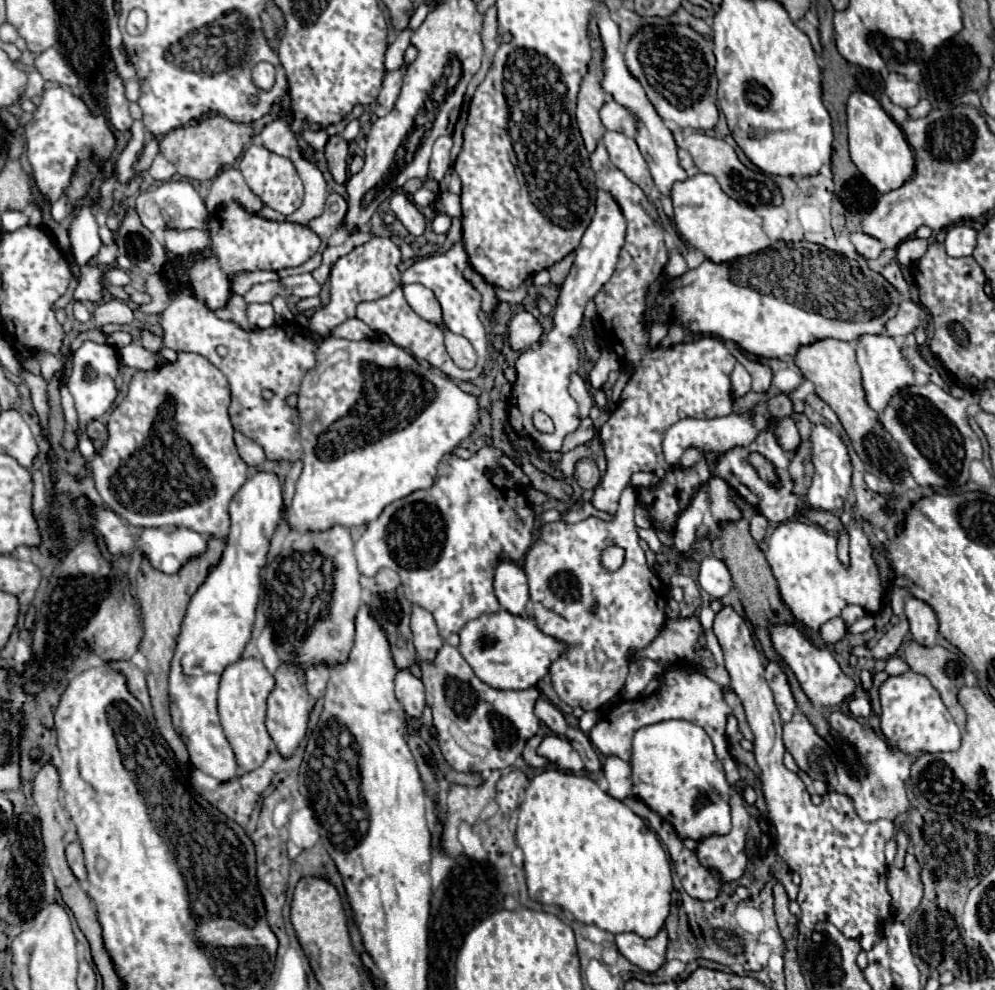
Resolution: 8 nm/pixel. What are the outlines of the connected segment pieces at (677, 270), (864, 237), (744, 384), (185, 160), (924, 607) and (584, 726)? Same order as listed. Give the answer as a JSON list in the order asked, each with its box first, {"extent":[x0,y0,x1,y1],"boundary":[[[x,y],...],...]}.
[{"extent":[665,249,687,277],"boundary":[[[671,249],[671,257],[669,257],[669,263],[665,267],[665,273],[669,277],[677,277],[677,275],[681,275],[685,271],[687,271],[687,263],[685,263],[681,251],[679,249]]]},{"extent":[849,229,883,259],"boundary":[[[861,229],[859,231],[851,231],[849,237],[851,237],[851,243],[855,245],[857,253],[863,255],[865,259],[875,259],[883,251],[883,243],[879,239],[875,239],[875,237],[863,233]]]},{"extent":[731,363,751,399],"boundary":[[[737,363],[731,373],[731,391],[733,391],[735,399],[739,399],[751,391],[751,377],[741,363]]]},{"extent":[159,117,253,181],"boundary":[[[207,117],[197,125],[185,125],[169,135],[165,135],[159,143],[159,153],[171,161],[179,175],[205,181],[213,179],[225,165],[233,165],[235,159],[243,153],[245,145],[251,141],[253,129],[249,123],[233,123],[223,117]]]},{"extent":[905,597,937,647],"boundary":[[[909,597],[905,603],[905,617],[909,621],[913,639],[925,647],[933,647],[937,637],[937,619],[933,609],[927,603]]]},{"extent":[579,711,599,735],"boundary":[[[587,711],[587,713],[579,719],[579,729],[587,735],[597,721],[599,721],[599,713],[597,713],[597,711]]]}]

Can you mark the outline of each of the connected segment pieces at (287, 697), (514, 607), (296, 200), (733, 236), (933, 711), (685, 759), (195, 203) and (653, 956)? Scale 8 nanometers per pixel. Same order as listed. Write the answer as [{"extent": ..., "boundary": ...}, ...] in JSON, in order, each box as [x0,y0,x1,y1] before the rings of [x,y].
[{"extent":[267,667,311,759],"boundary":[[[281,667],[275,675],[277,685],[273,695],[269,695],[269,703],[267,703],[267,731],[269,737],[273,739],[273,745],[277,749],[277,753],[285,759],[289,759],[295,749],[299,747],[299,743],[303,741],[305,733],[307,733],[307,721],[309,721],[309,711],[311,711],[311,703],[309,703],[309,695],[305,691],[305,677],[297,675],[297,671],[285,671],[285,667]]]},{"extent":[495,561,529,617],"boundary":[[[505,561],[497,567],[495,595],[499,599],[501,609],[519,617],[527,617],[529,589],[527,589],[527,579],[519,565]]]},{"extent":[239,143,303,215],"boundary":[[[257,143],[257,145],[251,145],[243,153],[243,159],[239,163],[239,171],[241,171],[243,179],[247,181],[249,189],[255,191],[255,195],[259,195],[267,207],[271,207],[283,215],[289,215],[301,205],[303,185],[301,185],[301,179],[289,159],[285,159],[281,155],[273,155],[271,151],[267,151],[263,145]]]},{"extent":[671,173,771,263],"boundary":[[[699,173],[695,177],[675,183],[671,199],[675,209],[675,227],[679,235],[715,263],[757,253],[771,245],[771,239],[763,233],[758,208],[753,209],[745,203],[737,203],[735,199],[731,199],[727,193],[723,193],[713,175]]]},{"extent":[881,671,965,753],"boundary":[[[907,671],[905,675],[889,676],[884,683],[883,715],[881,715],[881,731],[890,745],[901,747],[905,753],[927,751],[955,751],[961,745],[961,735],[965,733],[965,725],[955,725],[947,707],[941,703],[939,693],[923,675]]]},{"extent":[631,721,731,841],"boundary":[[[661,721],[661,723],[649,725],[649,727],[641,727],[641,729],[635,733],[635,737],[633,737],[631,767],[633,767],[633,795],[635,795],[637,799],[641,799],[649,809],[653,809],[655,813],[659,813],[663,819],[667,819],[667,821],[675,827],[675,831],[677,831],[677,835],[679,835],[681,839],[691,837],[691,839],[695,839],[695,841],[701,841],[701,839],[705,839],[705,835],[723,835],[723,833],[729,831],[729,827],[731,827],[731,817],[729,817],[729,795],[731,795],[731,787],[729,787],[729,783],[725,781],[725,773],[723,773],[721,761],[715,757],[713,743],[711,743],[709,735],[707,735],[701,727],[697,727],[697,725],[689,723],[689,721]]]},{"extent":[135,179,207,231],"boundary":[[[171,179],[161,183],[157,189],[143,193],[137,197],[135,207],[139,211],[139,217],[143,225],[149,231],[157,231],[161,227],[181,227],[181,229],[205,229],[205,219],[207,219],[207,209],[201,199],[201,195],[195,191],[195,187],[187,179]]]},{"extent":[615,929,667,973],"boundary":[[[663,929],[653,939],[641,939],[639,935],[633,933],[621,933],[615,935],[615,945],[619,953],[633,965],[647,973],[655,973],[665,963],[667,933]]]}]

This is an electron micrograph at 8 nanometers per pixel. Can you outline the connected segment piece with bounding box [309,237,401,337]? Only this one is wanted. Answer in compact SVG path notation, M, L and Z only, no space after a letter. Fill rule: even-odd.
M371 237L365 245L359 245L345 257L337 259L337 263L331 267L331 301L315 311L309 321L309 329L327 337L333 327L355 317L355 307L359 303L387 297L401 283L401 273L397 269L399 263L399 247L389 237Z

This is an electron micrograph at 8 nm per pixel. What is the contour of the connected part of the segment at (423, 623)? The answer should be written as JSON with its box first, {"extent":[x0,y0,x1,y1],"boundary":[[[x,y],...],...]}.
{"extent":[411,607,443,663],"boundary":[[[413,607],[411,631],[413,631],[413,645],[417,651],[417,657],[423,663],[433,663],[437,657],[437,651],[443,645],[443,639],[437,633],[437,625],[433,617],[427,611],[421,611],[421,607]]]}

